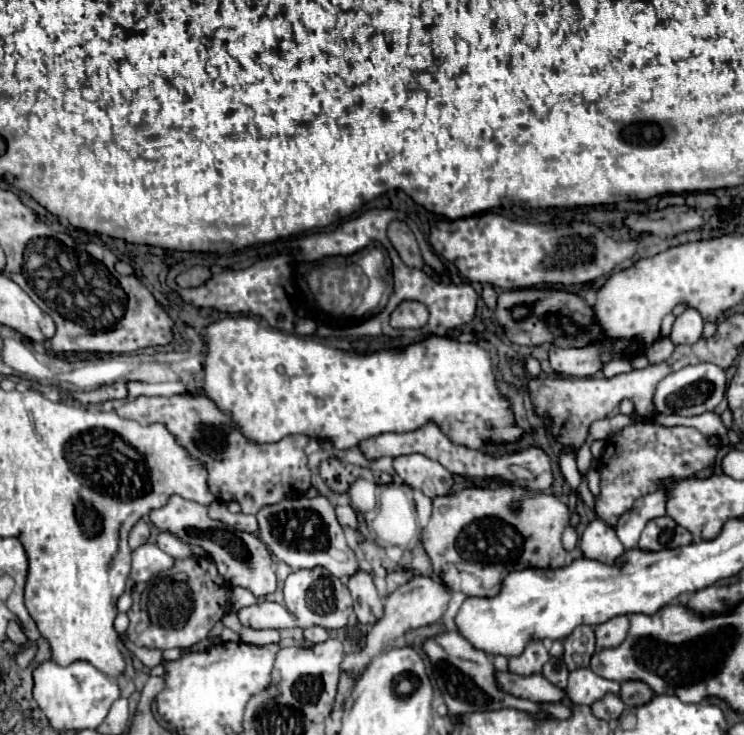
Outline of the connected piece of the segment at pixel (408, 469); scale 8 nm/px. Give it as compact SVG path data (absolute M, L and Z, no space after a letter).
M421 453L395 457L393 467L407 485L411 485L413 489L421 489L431 499L447 495L453 487L453 475L443 465Z

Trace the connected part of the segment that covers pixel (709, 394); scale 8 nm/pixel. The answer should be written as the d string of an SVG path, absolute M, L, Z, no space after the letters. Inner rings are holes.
M699 363L683 367L671 375L667 375L655 391L655 405L659 413L677 413L677 415L699 415L705 411L713 411L721 399L725 397L727 377L721 367L715 363Z

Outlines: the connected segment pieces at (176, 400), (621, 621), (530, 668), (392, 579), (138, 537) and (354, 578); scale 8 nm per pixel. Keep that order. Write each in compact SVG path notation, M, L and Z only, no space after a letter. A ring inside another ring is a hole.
M201 393L195 395L173 395L173 397L137 397L125 405L121 405L117 409L117 413L125 419L135 419L141 425L147 423L165 423L169 427L169 431L177 437L177 441L187 447L187 451L197 457L199 461L203 461L207 465L209 471L209 489L217 495L217 499L221 501L239 501L243 513L257 513L261 507L271 505L281 501L283 497L301 497L309 485L311 485L311 473L303 471L301 467L301 457L293 457L293 453L301 453L301 449L305 447L305 443L309 441L303 435L289 435L283 437L281 441L273 443L273 445L253 445L247 443L247 439L241 435L241 431L235 427L233 421L229 421L229 417L217 409L217 405L207 399Z
M619 615L613 617L601 625L595 627L595 637L597 637L597 649L605 649L605 647L617 647L629 629L629 619L627 615Z
M531 641L525 651L517 657L509 659L509 671L517 675L531 675L531 673L541 673L543 665L549 661L549 653L543 647L541 641Z
M395 571L395 573L389 573L387 575L387 591L393 591L393 589L397 589L399 585L403 585L403 583L407 583L409 579L411 579L413 575L409 573L409 571Z
M139 521L139 523L131 529L131 535L129 535L129 547L131 547L131 549L137 549L137 547L143 545L147 539L149 539L149 527L147 527L145 521Z
M357 571L349 577L347 589L355 601L355 615L361 623L375 623L383 615L383 599L377 593L371 573Z

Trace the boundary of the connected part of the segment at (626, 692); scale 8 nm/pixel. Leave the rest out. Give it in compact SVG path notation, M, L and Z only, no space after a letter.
M625 681L621 683L621 691L619 697L623 699L623 703L627 707L637 707L637 705L645 705L647 701L651 701L655 693L651 691L651 687L643 681Z

